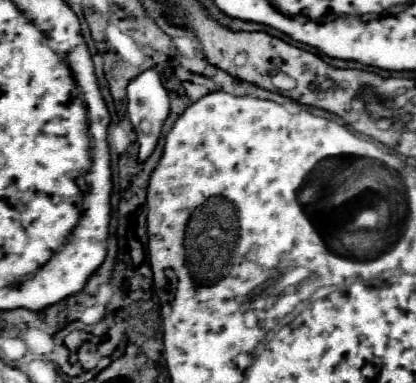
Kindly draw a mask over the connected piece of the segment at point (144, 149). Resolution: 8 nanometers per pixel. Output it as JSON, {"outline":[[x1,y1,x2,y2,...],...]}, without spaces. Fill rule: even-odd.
{"outline":[[145,70,127,86,127,114,139,136,139,160,147,160,169,114,169,94,157,70],[143,122,149,124,147,130,141,128]]}

